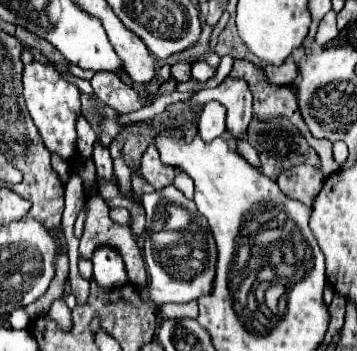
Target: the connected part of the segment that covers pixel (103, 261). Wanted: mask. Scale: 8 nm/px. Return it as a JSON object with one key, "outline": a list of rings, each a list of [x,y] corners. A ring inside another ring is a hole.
{"outline":[[[98,246],[92,252],[92,264],[94,264],[94,274],[92,280],[106,290],[114,290],[116,286],[126,286],[128,284],[128,274],[124,268],[124,260],[120,252],[112,246]]]}

